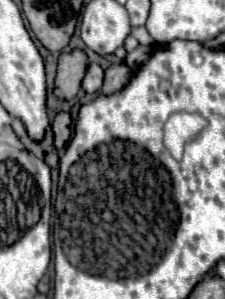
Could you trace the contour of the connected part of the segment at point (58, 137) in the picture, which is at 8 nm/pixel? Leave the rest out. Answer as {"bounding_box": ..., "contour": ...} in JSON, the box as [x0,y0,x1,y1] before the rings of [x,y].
{"bounding_box":[52,113,70,149],"contour":[[[58,113],[54,119],[52,119],[52,133],[54,133],[54,145],[56,149],[62,149],[68,139],[70,139],[70,113]]]}

